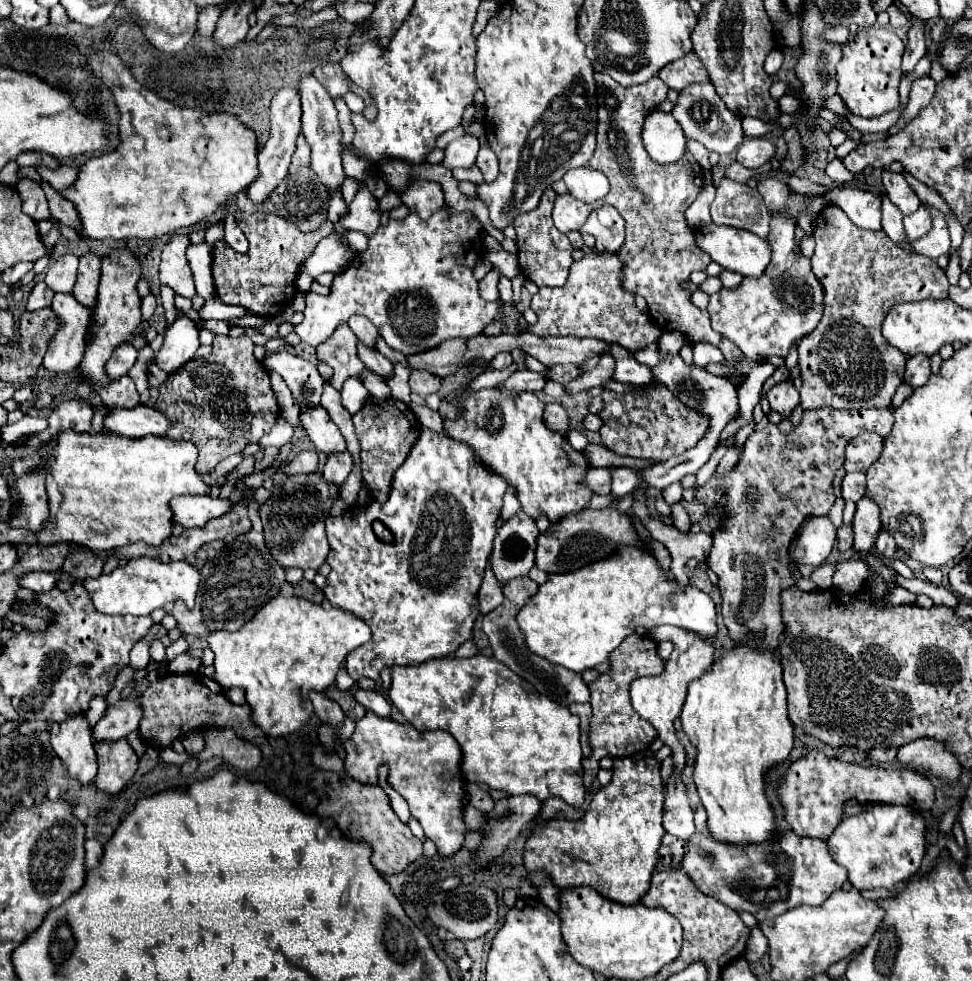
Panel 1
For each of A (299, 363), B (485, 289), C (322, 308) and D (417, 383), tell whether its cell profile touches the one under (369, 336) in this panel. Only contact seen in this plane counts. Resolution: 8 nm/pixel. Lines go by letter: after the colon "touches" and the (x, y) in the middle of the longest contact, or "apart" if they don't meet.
A: apart
B: apart
C: touches (369, 319)
D: apart

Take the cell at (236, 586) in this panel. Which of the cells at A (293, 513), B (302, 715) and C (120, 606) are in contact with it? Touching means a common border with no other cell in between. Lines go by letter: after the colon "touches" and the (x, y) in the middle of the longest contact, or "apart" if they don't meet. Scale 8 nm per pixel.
A: touches (271, 552)
B: touches (245, 622)
C: touches (196, 595)

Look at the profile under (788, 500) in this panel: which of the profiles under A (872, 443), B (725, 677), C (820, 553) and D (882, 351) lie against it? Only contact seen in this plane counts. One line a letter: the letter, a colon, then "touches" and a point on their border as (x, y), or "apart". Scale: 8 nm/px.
A: touches (857, 436)
B: touches (766, 648)
C: touches (798, 531)
D: touches (847, 408)

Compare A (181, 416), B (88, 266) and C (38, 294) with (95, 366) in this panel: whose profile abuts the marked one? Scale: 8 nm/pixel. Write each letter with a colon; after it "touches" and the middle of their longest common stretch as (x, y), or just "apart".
A: apart
B: touches (97, 289)
C: apart

